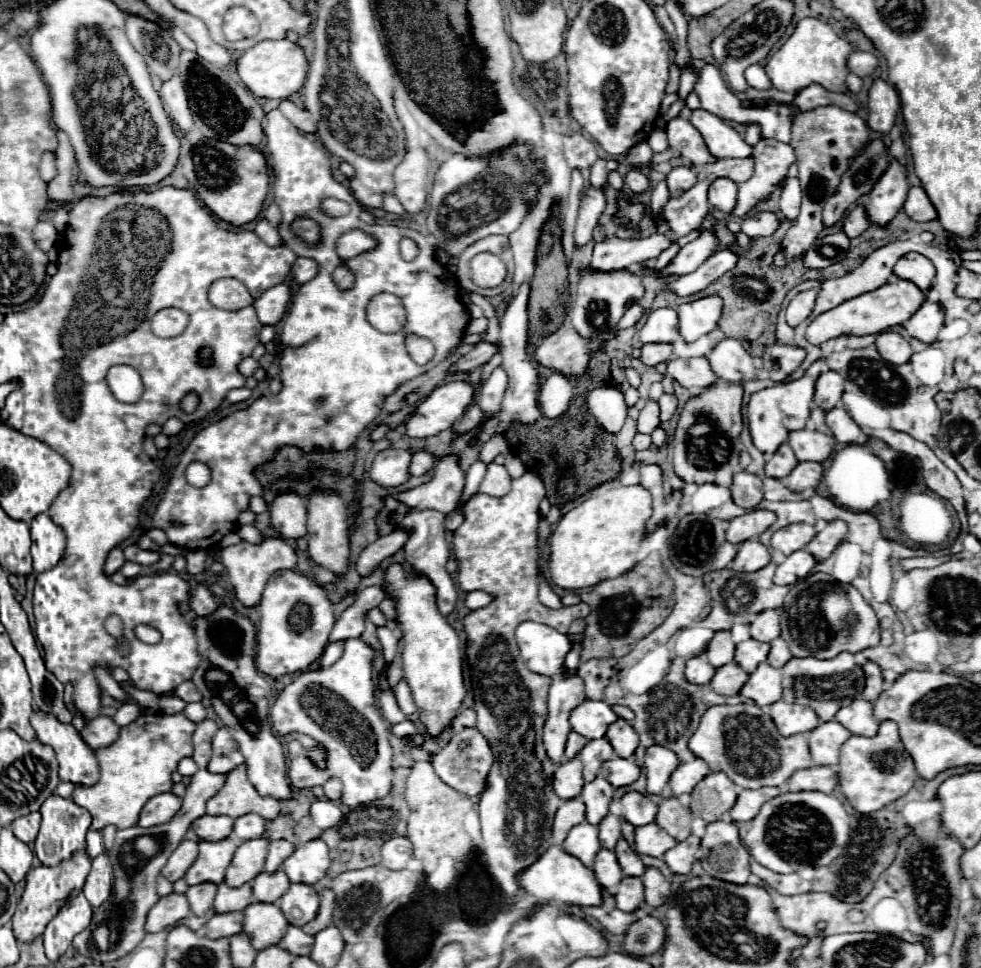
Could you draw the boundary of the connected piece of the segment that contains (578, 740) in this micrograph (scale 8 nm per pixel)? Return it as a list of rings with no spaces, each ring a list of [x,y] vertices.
[[[571,731],[569,733],[569,739],[567,739],[567,745],[565,745],[565,757],[567,759],[573,759],[585,747],[585,743],[587,743],[587,739],[583,735]]]

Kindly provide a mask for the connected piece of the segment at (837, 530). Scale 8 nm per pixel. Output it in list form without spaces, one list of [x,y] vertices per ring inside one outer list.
[[[839,519],[837,521],[831,521],[821,533],[817,533],[807,545],[805,549],[817,559],[817,561],[823,561],[827,559],[835,547],[845,539],[845,533],[847,533],[847,527],[845,523],[841,523]]]

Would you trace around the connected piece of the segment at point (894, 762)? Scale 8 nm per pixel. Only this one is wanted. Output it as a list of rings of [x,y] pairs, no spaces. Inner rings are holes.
[[[883,721],[875,737],[851,735],[841,747],[839,761],[839,785],[845,799],[859,813],[873,813],[887,803],[903,797],[919,779],[911,755],[905,751],[897,723]]]

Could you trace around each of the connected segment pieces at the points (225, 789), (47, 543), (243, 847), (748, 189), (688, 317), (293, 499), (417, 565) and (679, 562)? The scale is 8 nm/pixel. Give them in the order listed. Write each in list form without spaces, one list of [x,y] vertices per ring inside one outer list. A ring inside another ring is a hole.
[[[245,765],[235,767],[231,773],[227,773],[225,785],[207,801],[207,813],[209,815],[229,815],[233,819],[245,815],[245,813],[259,813],[263,819],[275,819],[279,815],[279,801],[273,797],[263,797],[257,793],[257,789],[249,783]]]
[[[41,513],[31,523],[31,557],[33,557],[33,569],[37,573],[47,571],[49,567],[55,567],[59,559],[65,553],[65,533],[63,529],[53,523],[53,519],[47,513]]]
[[[267,839],[243,841],[239,845],[239,849],[235,851],[235,857],[233,857],[231,865],[227,867],[225,881],[231,887],[241,887],[243,883],[249,883],[251,879],[255,879],[263,871],[267,845],[269,845]]]
[[[761,139],[757,143],[757,171],[749,181],[739,185],[739,197],[733,215],[741,217],[759,201],[769,199],[775,191],[775,185],[787,175],[791,163],[795,163],[795,159],[789,145],[775,139]]]
[[[717,295],[703,297],[693,303],[683,303],[677,309],[679,333],[685,343],[693,343],[717,327],[721,317],[721,299]]]
[[[285,491],[275,495],[269,505],[271,525],[285,539],[301,539],[307,533],[307,509],[305,499],[295,491]]]
[[[411,509],[411,511],[397,511],[391,515],[391,523],[395,523],[395,527],[409,527],[413,533],[409,537],[409,543],[405,543],[405,557],[411,563],[411,567],[415,571],[425,571],[425,575],[429,575],[431,583],[437,587],[437,607],[443,615],[451,615],[457,603],[457,591],[455,591],[455,583],[451,579],[451,575],[445,569],[445,563],[449,559],[449,545],[445,541],[445,515],[439,511],[419,511],[419,509]]]
[[[687,515],[679,521],[677,529],[675,529],[675,537],[671,543],[671,561],[673,565],[691,577],[701,577],[709,571],[717,571],[717,569],[725,569],[735,553],[737,553],[737,545],[729,543],[725,539],[725,531],[727,531],[729,523],[709,517],[709,515]]]

